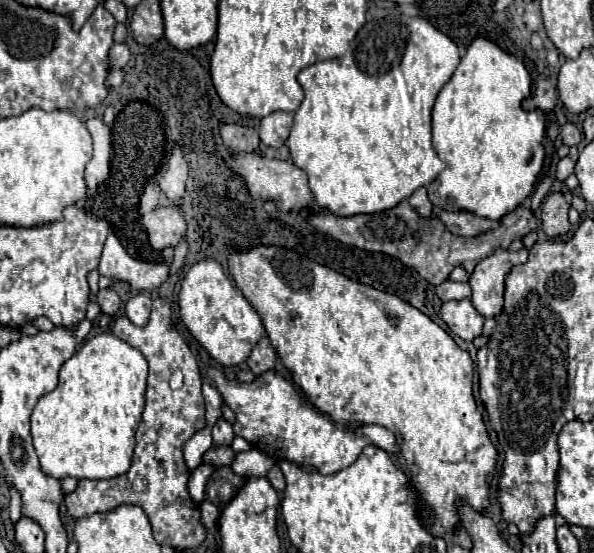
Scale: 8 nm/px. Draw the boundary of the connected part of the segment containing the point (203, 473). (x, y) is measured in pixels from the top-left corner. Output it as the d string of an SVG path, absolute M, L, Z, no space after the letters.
M201 463L189 477L189 493L193 497L193 501L201 503L203 501L203 495L205 495L205 485L207 485L207 479L209 475L213 473L213 465L209 463Z

